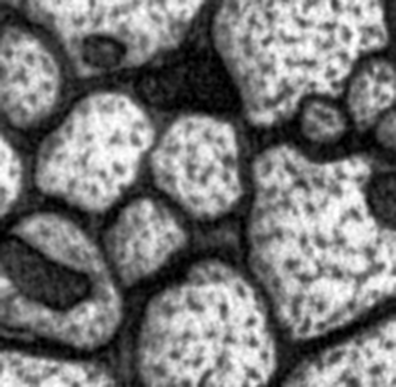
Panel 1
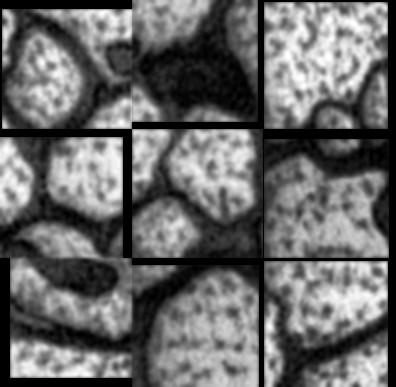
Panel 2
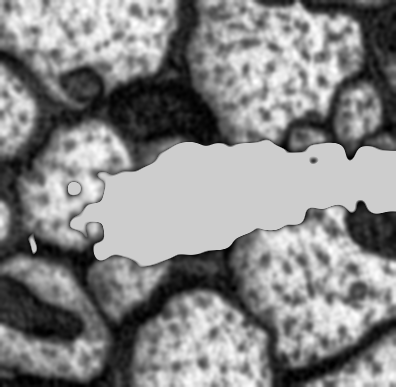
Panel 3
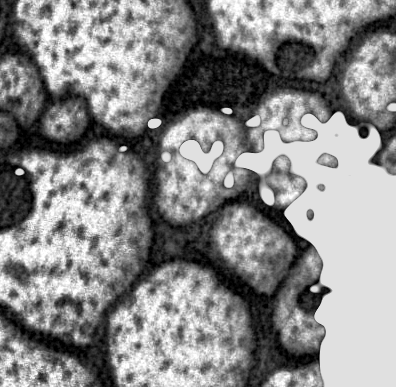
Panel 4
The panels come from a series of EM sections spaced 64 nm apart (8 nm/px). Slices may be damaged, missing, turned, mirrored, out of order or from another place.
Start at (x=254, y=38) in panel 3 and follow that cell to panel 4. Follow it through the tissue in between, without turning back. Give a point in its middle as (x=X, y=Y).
(x=118, y=40)

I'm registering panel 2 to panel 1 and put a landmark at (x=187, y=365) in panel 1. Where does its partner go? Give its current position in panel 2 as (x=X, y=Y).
(x=199, y=378)

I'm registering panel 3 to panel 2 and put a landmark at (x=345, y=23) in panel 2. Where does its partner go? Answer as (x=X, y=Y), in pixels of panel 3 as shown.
(x=312, y=46)

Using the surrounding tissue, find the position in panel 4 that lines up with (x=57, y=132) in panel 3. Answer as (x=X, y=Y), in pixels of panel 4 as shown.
(x=317, y=109)

